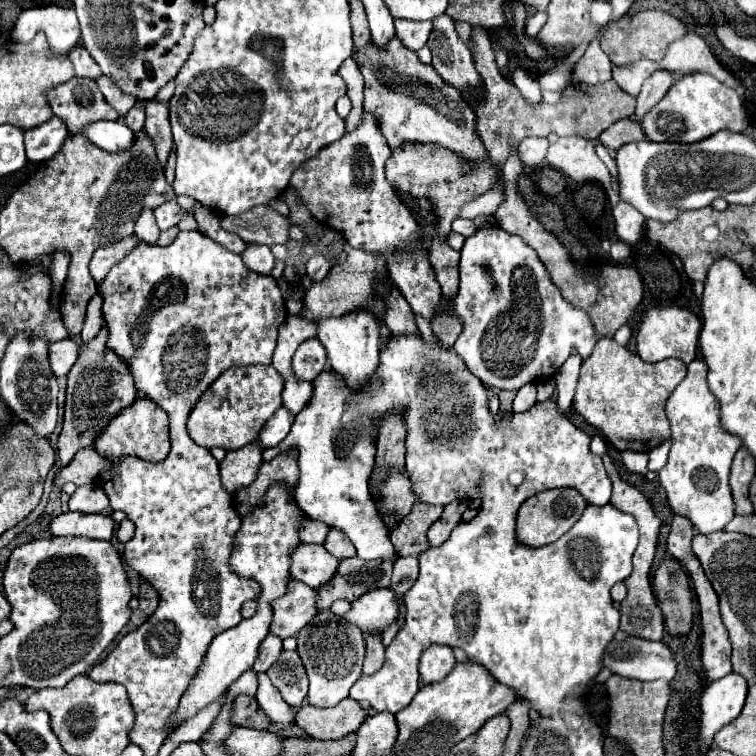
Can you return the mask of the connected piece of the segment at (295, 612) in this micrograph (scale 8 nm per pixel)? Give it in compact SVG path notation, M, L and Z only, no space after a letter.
M290 580L286 596L276 600L274 606L274 620L270 632L288 638L296 636L316 614L316 592L298 580Z

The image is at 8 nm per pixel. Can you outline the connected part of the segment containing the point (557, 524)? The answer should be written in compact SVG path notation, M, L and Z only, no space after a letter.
M572 488L544 490L540 494L534 494L518 510L516 538L518 538L520 544L530 546L530 548L540 548L540 546L552 544L576 524L576 520L582 516L584 508L586 508L586 504L584 504L582 496Z

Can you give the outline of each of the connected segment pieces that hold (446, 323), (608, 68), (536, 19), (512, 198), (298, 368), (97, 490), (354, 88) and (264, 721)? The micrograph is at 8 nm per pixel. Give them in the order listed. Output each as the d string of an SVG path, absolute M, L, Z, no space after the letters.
M444 314L432 320L432 332L438 338L438 342L444 344L444 348L452 348L462 332L462 322L452 314Z
M601 28L594 42L588 46L586 54L574 66L574 74L572 74L574 82L578 80L582 84L597 85L612 78L613 64L600 47L602 36Z
M534 14L532 18L528 18L526 32L528 32L532 38L536 38L536 36L538 36L538 32L542 30L542 26L546 24L546 20L548 20L548 14Z
M518 150L510 152L508 160L502 166L502 172L504 172L504 180L508 180L508 188L512 188L512 192L508 192L506 200L500 204L500 208L494 214L500 228L510 232L510 234L520 236L530 248L536 250L538 258L542 260L542 264L546 266L546 270L550 274L552 282L560 288L564 300L568 300L572 306L588 312L598 340L600 338L612 338L620 326L630 322L630 318L636 312L636 306L642 300L644 286L642 286L642 278L640 278L638 270L630 268L630 266L614 266L614 264L602 266L600 270L598 268L596 270L590 270L590 268L580 270L572 262L566 248L558 242L558 238L554 234L546 232L538 220L532 220L532 216L528 216L528 208L524 208L524 200L520 198L518 186L516 186L516 180L522 172L522 162L518 158Z
M310 338L298 346L298 350L292 356L292 372L298 380L312 382L322 370L326 370L326 356L324 348L320 348L320 342Z
M78 486L76 492L70 496L70 510L94 514L94 512L108 512L110 502L106 492L100 486Z
M348 58L339 68L339 74L342 76L347 86L347 95L352 100L352 112L346 118L346 132L352 132L356 128L356 124L360 124L362 120L363 111L363 91L364 91L364 78L360 74L358 64Z
M238 696L234 700L230 720L234 726L246 726L246 728L256 728L256 730L270 728L270 720L264 716L264 712L260 712L260 706L250 696Z

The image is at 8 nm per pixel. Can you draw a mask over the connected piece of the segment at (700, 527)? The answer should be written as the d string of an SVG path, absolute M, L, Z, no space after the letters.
M692 360L686 378L666 400L666 416L672 428L672 446L668 464L658 472L660 486L666 492L668 504L674 514L686 516L700 534L724 530L734 518L734 500L728 486L730 464L740 448L740 440L728 436L720 426L720 404L708 392L706 364Z

